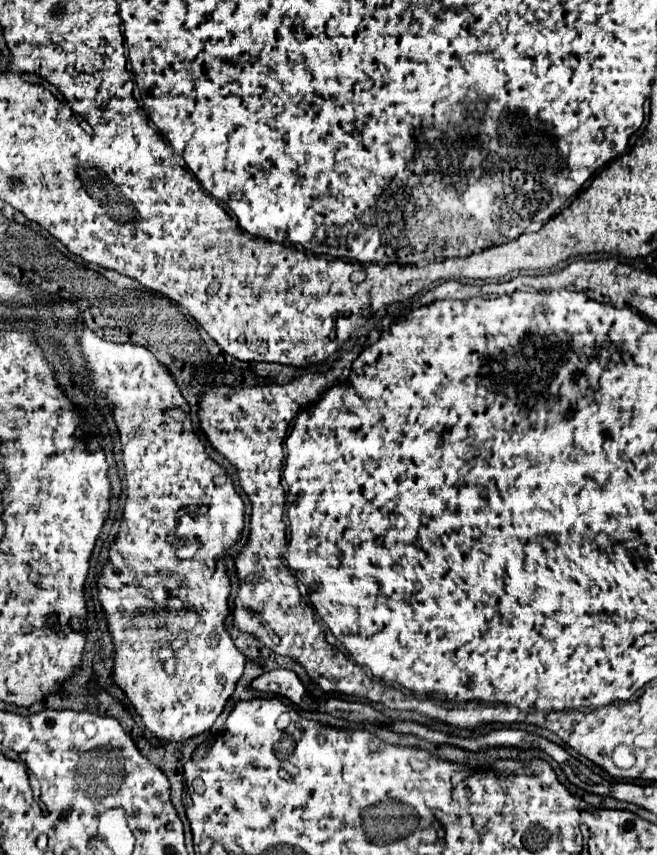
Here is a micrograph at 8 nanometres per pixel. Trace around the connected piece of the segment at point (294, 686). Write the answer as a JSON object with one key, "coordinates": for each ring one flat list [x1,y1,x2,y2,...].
{"coordinates":[[280,668,280,670,272,670,272,672,264,672,262,676,258,676,252,686,256,690,262,690,262,692,272,692,272,694,280,694,284,698,288,698,290,702,294,702,296,706,300,708,306,708,304,702,306,702,306,688,302,684,302,680,298,678,296,672,292,670,286,670,286,668]]}

